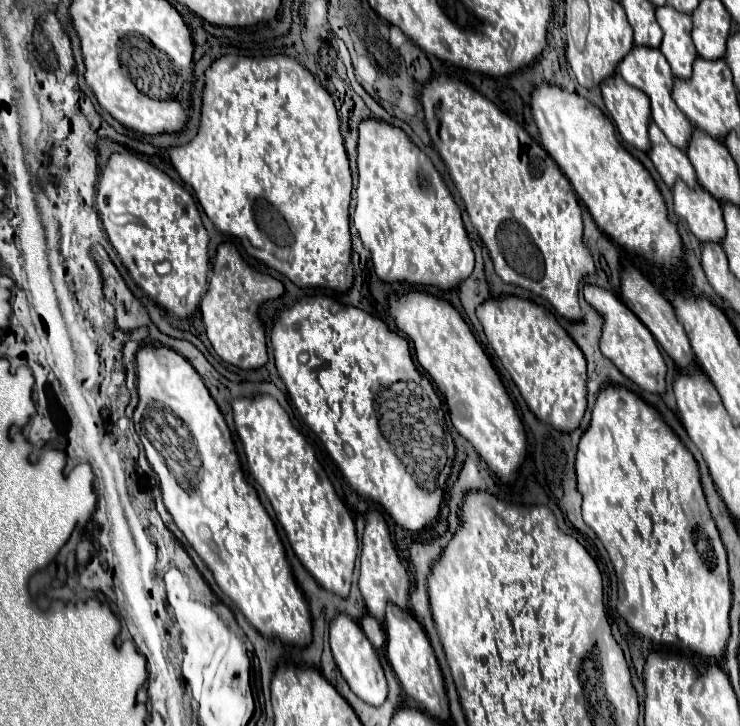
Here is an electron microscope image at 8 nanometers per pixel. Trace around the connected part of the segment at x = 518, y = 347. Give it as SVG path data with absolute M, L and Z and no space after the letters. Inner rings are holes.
M507 296L485 300L477 308L477 318L483 324L491 348L511 374L531 412L557 430L575 430L587 408L587 368L583 352L559 326L555 316L531 300Z

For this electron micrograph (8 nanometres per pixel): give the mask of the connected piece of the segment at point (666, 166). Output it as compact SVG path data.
M653 122L649 124L649 136L651 136L651 142L653 142L653 146L649 150L649 158L653 160L663 182L669 188L673 188L675 180L681 178L687 186L695 188L697 178L695 178L695 170L693 170L687 154L683 150L679 150L677 146L673 146Z

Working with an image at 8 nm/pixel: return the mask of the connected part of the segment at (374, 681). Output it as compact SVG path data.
M337 614L329 624L329 644L331 644L335 664L341 672L341 676L345 678L345 682L349 684L349 688L363 702L367 702L371 706L381 706L387 698L387 680L385 680L383 668L379 664L377 652L371 646L371 642L367 640L367 636L363 634L361 626L353 618L349 618L347 614Z

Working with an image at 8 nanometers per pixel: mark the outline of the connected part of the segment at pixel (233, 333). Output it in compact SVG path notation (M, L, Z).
M225 242L217 248L209 290L201 300L201 318L213 350L227 364L243 370L257 370L267 362L267 340L265 328L259 320L259 306L268 300L282 297L283 292L285 288L279 280L251 268L231 242Z

